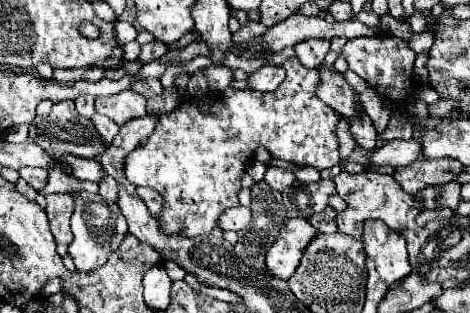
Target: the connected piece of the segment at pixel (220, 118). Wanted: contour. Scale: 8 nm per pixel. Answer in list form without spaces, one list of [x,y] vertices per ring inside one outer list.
[[[296,56],[288,58],[282,68],[286,70],[286,78],[274,92],[258,94],[254,90],[226,88],[226,92],[214,102],[208,112],[192,106],[190,102],[184,102],[174,112],[162,114],[158,118],[158,126],[146,144],[140,144],[128,152],[124,160],[124,176],[128,182],[154,188],[164,196],[166,210],[162,210],[158,220],[166,234],[180,234],[186,238],[208,234],[226,208],[238,206],[236,192],[240,190],[240,176],[258,144],[266,146],[272,158],[312,166],[316,170],[332,168],[340,162],[340,142],[336,130],[344,116],[326,106],[316,96],[316,90],[320,86],[320,72],[304,68]]]

